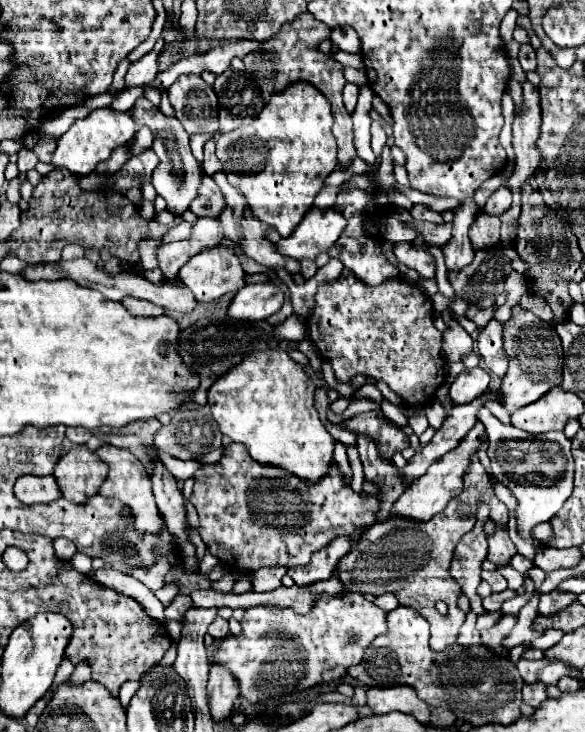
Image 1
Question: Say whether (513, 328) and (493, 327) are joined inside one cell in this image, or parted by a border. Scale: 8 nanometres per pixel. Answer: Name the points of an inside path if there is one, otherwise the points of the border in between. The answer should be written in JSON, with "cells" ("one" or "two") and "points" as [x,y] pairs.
{"cells":"two","points":[[502,379],[505,377],[505,374],[508,370],[508,358],[503,346],[504,340],[502,337],[503,324]]}

